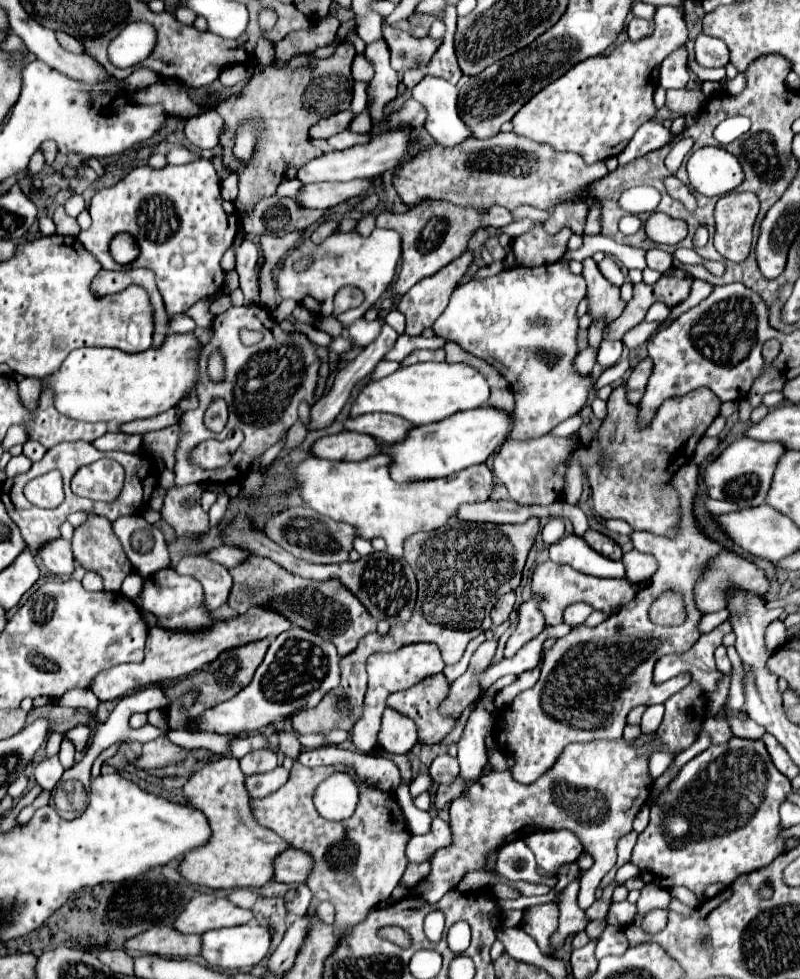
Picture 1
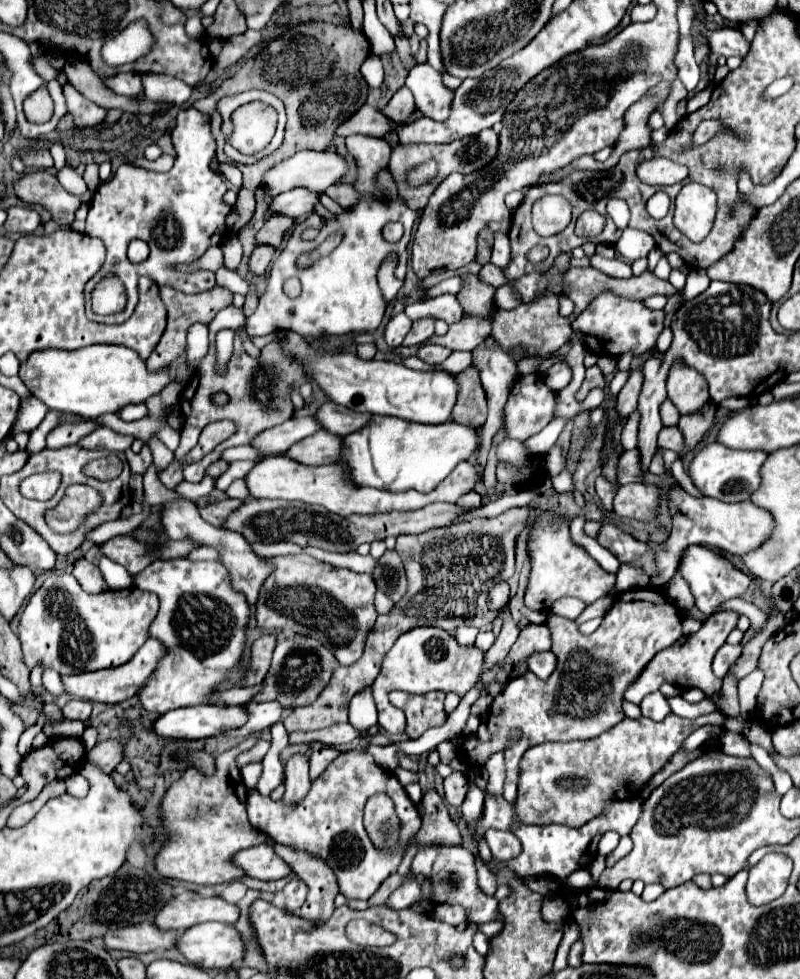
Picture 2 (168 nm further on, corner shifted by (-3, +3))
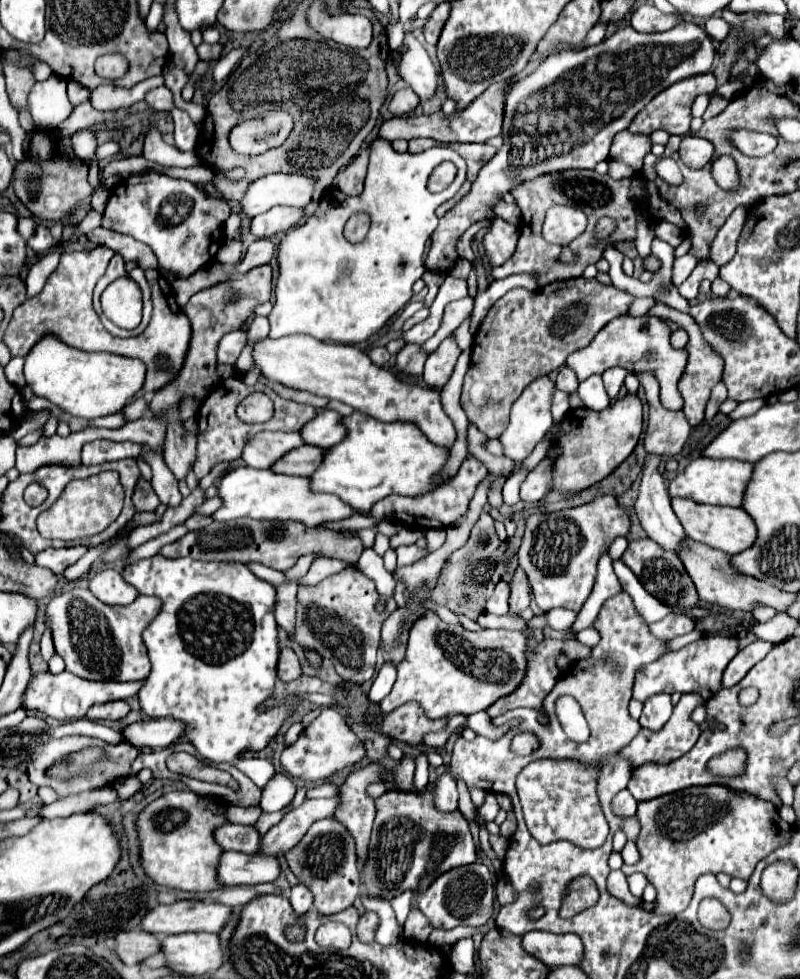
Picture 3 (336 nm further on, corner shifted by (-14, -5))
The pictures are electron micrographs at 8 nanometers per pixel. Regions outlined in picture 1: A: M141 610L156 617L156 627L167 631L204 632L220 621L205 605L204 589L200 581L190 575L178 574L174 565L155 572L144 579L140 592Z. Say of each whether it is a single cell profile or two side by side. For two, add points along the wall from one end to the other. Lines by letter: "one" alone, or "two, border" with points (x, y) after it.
A: one

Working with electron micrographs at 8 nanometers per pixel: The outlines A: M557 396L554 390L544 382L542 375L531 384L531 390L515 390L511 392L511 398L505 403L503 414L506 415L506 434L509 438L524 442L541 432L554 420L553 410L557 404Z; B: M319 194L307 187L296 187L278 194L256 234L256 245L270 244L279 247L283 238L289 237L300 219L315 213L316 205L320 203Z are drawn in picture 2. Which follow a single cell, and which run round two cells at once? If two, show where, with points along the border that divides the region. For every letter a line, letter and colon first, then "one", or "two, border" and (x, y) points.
A: one
B: two, border (269, 212), (285, 213), (298, 220)

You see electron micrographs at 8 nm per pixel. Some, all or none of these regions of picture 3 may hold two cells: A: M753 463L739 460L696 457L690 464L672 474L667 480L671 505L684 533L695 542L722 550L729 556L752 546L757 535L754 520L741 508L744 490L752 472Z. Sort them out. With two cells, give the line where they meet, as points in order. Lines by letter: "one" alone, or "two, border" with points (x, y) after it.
A: two, border (671, 498), (677, 496), (700, 503), (740, 507)

